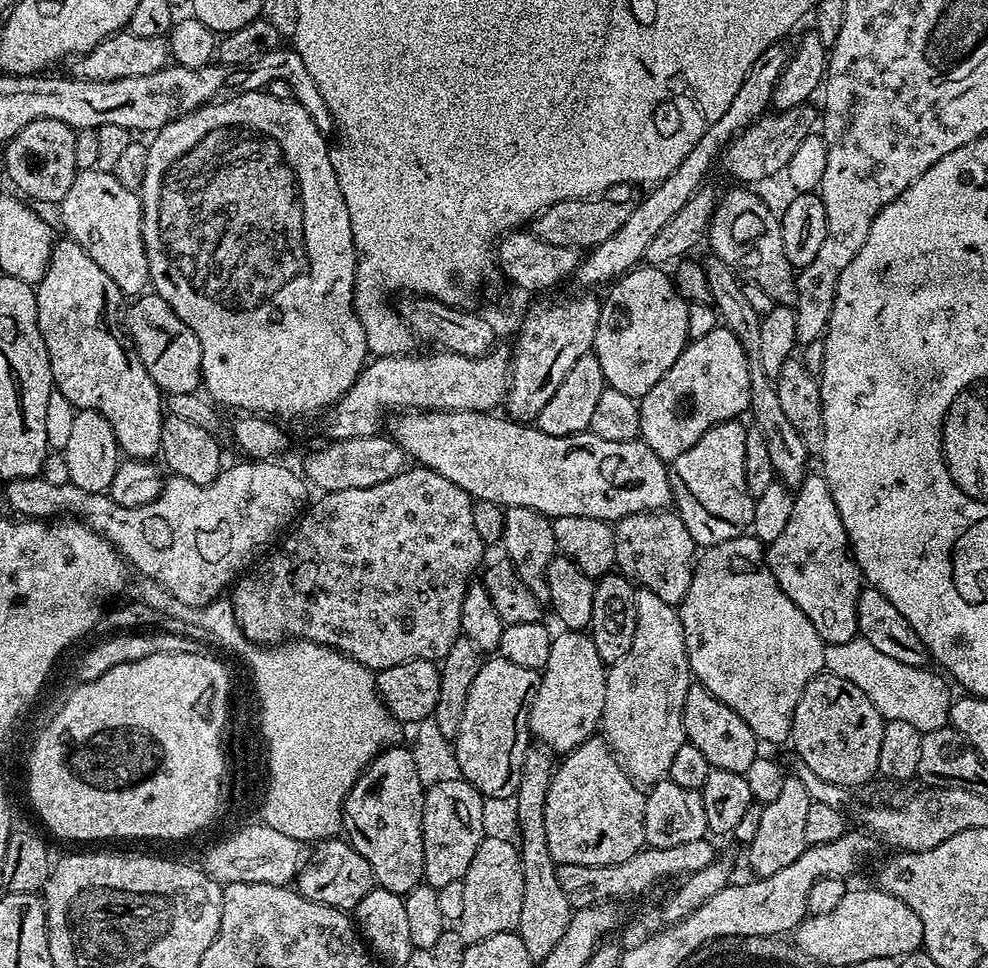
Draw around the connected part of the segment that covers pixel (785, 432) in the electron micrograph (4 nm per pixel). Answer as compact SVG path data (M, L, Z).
M705 255L701 259L703 273L706 274L708 295L711 298L713 307L717 311L719 319L723 325L731 330L738 342L742 343L743 353L746 354L747 369L750 375L750 398L749 413L752 416L751 423L760 431L762 438L766 438L766 448L770 453L770 462L776 471L776 480L784 484L787 488L797 489L804 481L808 468L808 455L810 449L802 442L798 430L790 426L790 421L786 419L786 414L782 409L782 402L778 399L775 383L766 374L762 365L762 354L760 353L761 334L760 316L751 309L750 302L746 299L744 287L737 276L737 273L717 256Z

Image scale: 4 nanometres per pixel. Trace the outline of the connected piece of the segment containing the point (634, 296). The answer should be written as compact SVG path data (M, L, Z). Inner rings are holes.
M637 266L631 272L625 272L619 280L607 289L608 297L603 297L598 318L598 330L594 355L602 366L605 385L614 390L622 390L622 394L637 398L646 395L654 382L674 366L678 354L682 354L688 338L688 306L678 294L673 277L667 271L656 266Z

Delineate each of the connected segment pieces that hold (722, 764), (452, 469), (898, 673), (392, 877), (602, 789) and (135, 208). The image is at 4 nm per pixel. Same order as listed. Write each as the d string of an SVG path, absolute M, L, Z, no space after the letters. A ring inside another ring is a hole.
M695 682L689 683L684 703L684 734L687 743L698 746L713 768L745 773L762 752L761 741L756 739L754 730L742 722L740 715L730 710L726 702L718 702L710 690Z
M404 410L391 415L386 422L387 435L402 449L405 457L412 456L417 465L429 468L442 478L450 478L454 486L462 486L473 501L485 500L510 508L538 510L544 516L582 515L584 518L615 522L630 514L659 512L672 504L672 487L668 481L669 465L637 438L630 442L609 442L598 438L591 430L555 436L528 422L492 412L425 412Z
M861 638L841 644L825 644L824 666L831 675L854 682L854 686L874 702L885 721L910 722L910 726L922 734L949 727L954 696L948 693L949 681L939 671L928 672L927 667L898 662Z
M389 746L370 761L344 799L342 832L373 871L375 883L399 894L418 887L424 878L422 862L422 810L425 786L419 780L407 747Z
M593 738L582 742L555 765L549 792L545 800L546 842L557 864L574 866L610 866L626 862L645 847L646 802L641 785L629 776L612 749L603 739Z
M96 167L77 171L70 190L66 190L66 198L62 198L58 205L60 220L64 223L67 239L78 242L110 278L120 288L125 297L135 298L149 287L148 259L142 238L142 210L140 209L139 195L133 189L122 186L118 178L110 172L100 172Z

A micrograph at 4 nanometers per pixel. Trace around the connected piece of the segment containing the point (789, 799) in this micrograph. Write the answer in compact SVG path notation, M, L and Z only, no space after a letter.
M791 774L785 775L778 798L762 807L762 818L754 842L746 846L748 864L756 871L753 873L757 877L778 874L778 870L790 866L790 862L794 862L794 858L801 856L805 848L809 847L806 842L806 814L810 811L812 801L798 778Z

